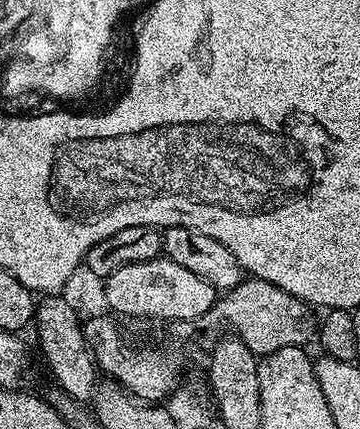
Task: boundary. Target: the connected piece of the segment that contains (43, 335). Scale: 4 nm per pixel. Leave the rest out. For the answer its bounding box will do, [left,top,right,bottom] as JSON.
[36,296,99,403]

